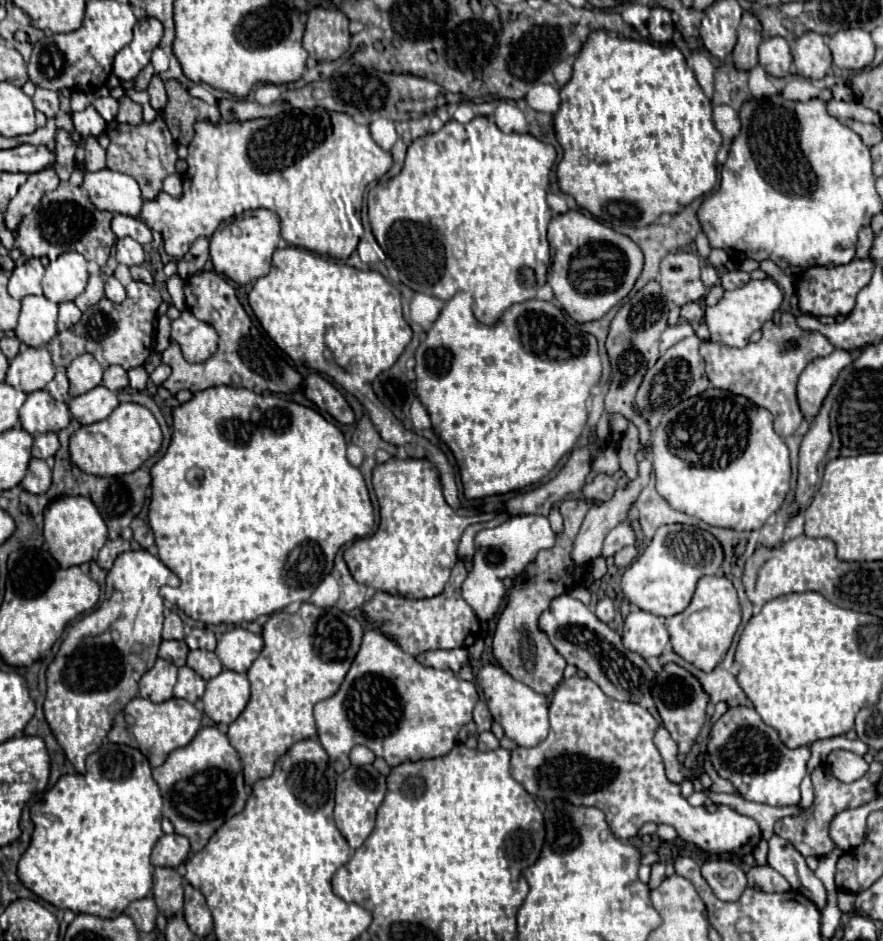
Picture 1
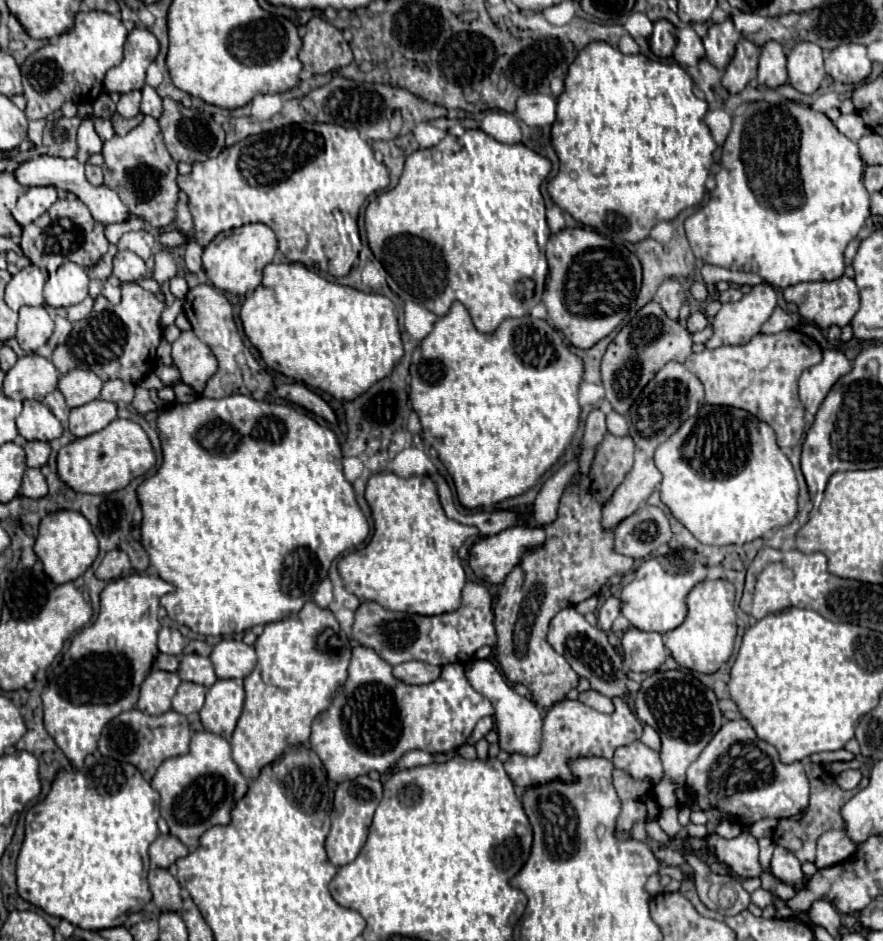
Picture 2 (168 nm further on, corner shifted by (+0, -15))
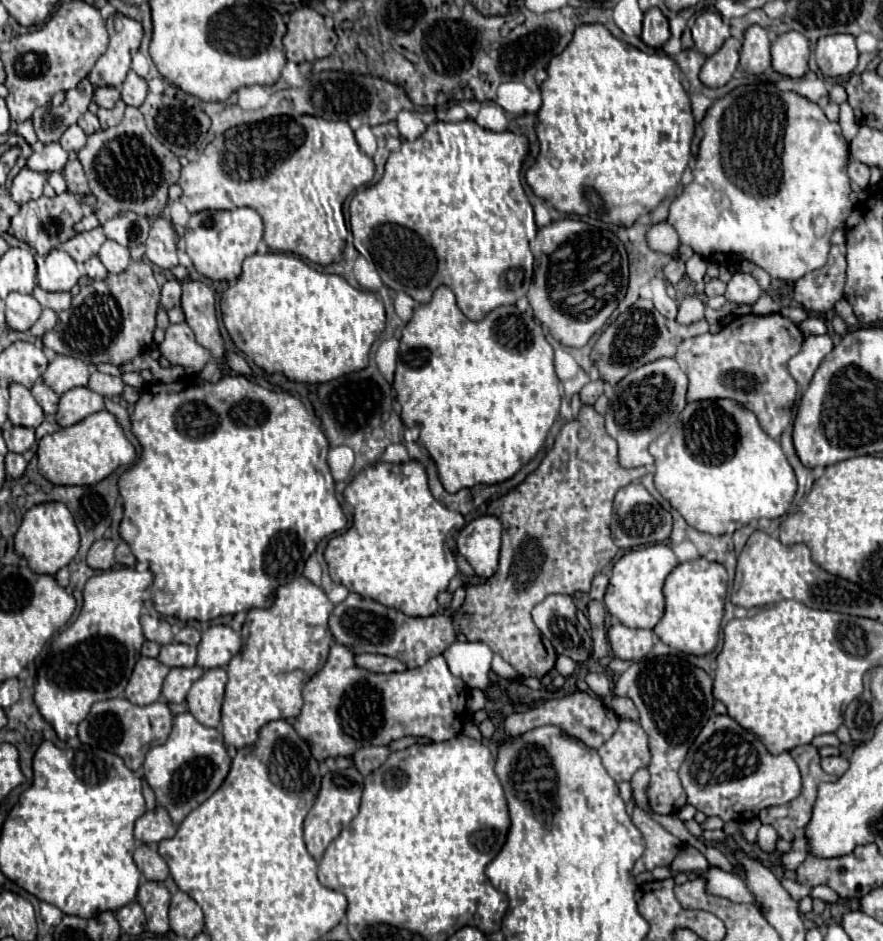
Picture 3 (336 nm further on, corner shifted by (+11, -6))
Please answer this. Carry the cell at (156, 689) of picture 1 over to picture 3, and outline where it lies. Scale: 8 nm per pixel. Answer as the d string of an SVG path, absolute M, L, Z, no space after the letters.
M141 657L133 669L133 675L129 679L125 697L133 705L151 705L161 697L161 685L167 677L169 667L159 663L157 659Z

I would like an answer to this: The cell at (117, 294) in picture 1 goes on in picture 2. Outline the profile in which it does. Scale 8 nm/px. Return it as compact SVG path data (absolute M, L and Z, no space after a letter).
M110 276L102 282L102 294L112 302L112 304L118 304L120 302L120 280Z

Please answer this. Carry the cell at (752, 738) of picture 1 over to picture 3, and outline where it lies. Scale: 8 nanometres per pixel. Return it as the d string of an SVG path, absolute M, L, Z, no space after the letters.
M713 715L705 723L705 727L693 741L693 745L679 769L679 779L687 793L689 805L693 805L697 811L701 811L705 815L717 815L723 821L729 821L729 819L743 821L743 819L757 817L761 809L785 805L801 793L801 775L799 775L799 769L797 769L797 763L793 761L793 757L789 753L771 755L765 749L765 745L751 731L743 729L729 715Z

